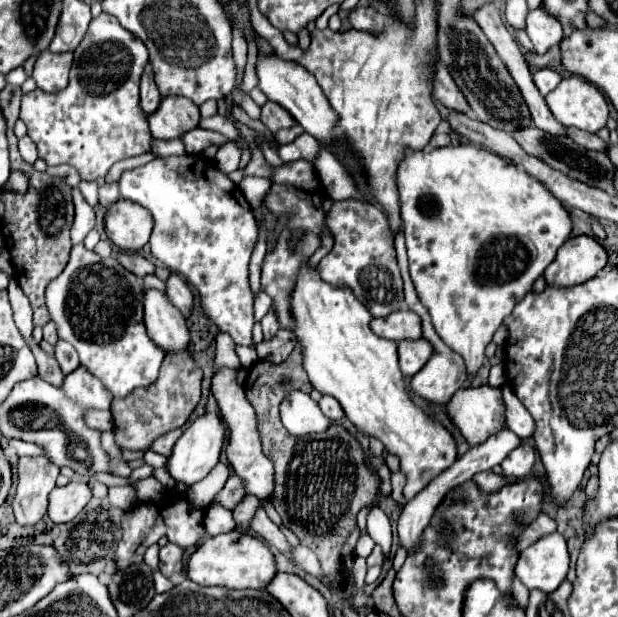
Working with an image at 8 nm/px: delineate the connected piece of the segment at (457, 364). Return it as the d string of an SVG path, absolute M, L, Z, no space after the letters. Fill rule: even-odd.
M402 228L398 232L398 236L395 236L394 240L396 252L398 252L398 266L400 266L400 272L402 272L402 280L404 280L404 304L416 312L421 318L422 323L422 336L432 342L434 346L434 354L430 356L430 360L426 362L426 366L412 376L412 390L416 394L420 394L422 398L426 398L428 402L436 402L436 404L448 404L454 396L454 392L458 388L462 388L464 380L466 380L466 368L464 368L464 360L458 356L458 352L454 352L436 332L434 332L434 326L432 324L431 316L429 312L426 312L426 306L418 300L416 296L416 290L414 290L414 284L410 280L410 274L408 274L408 258L406 258L406 246L404 246L404 236L402 236Z

